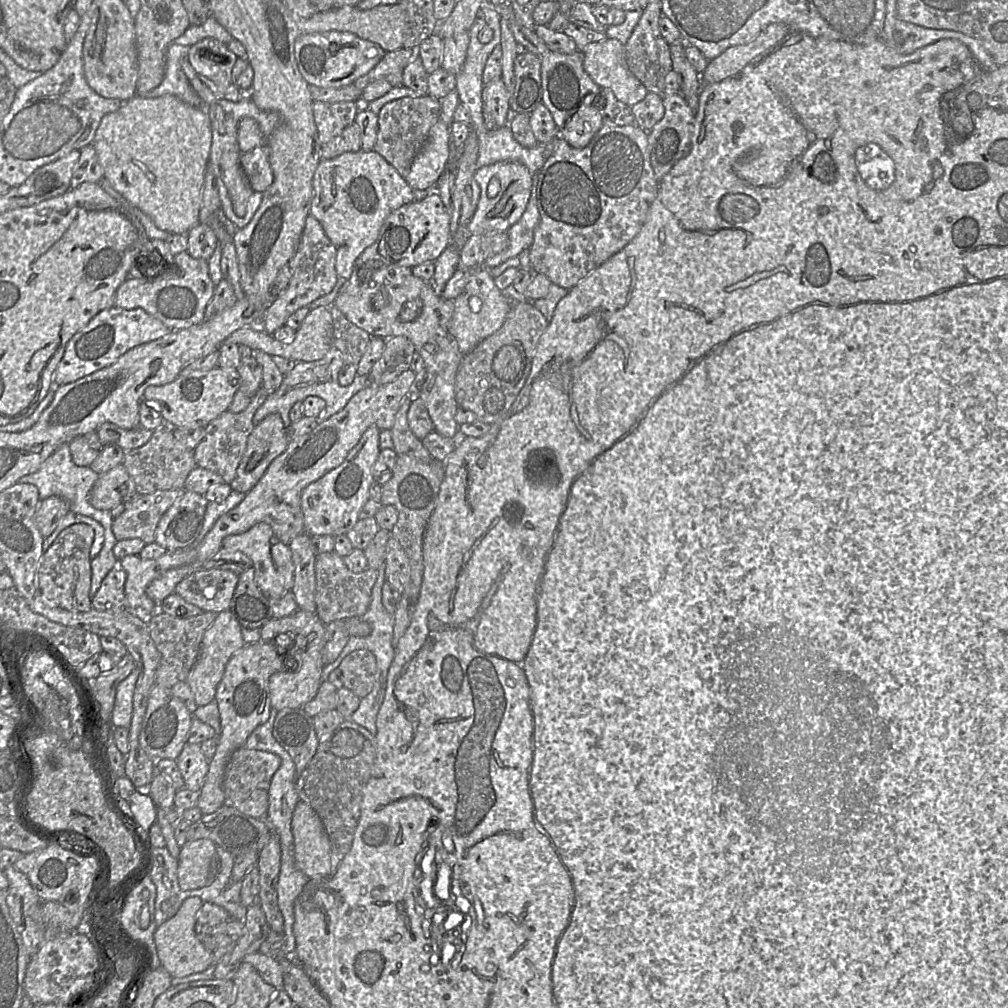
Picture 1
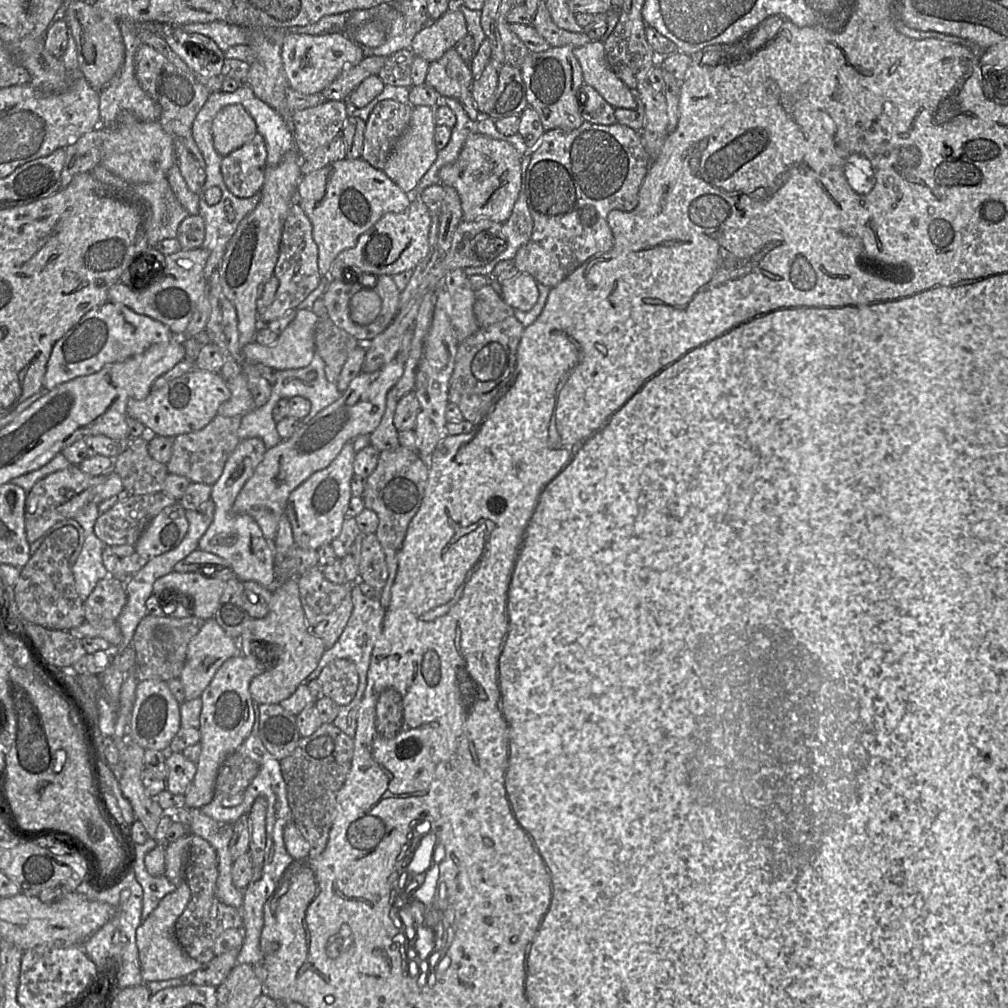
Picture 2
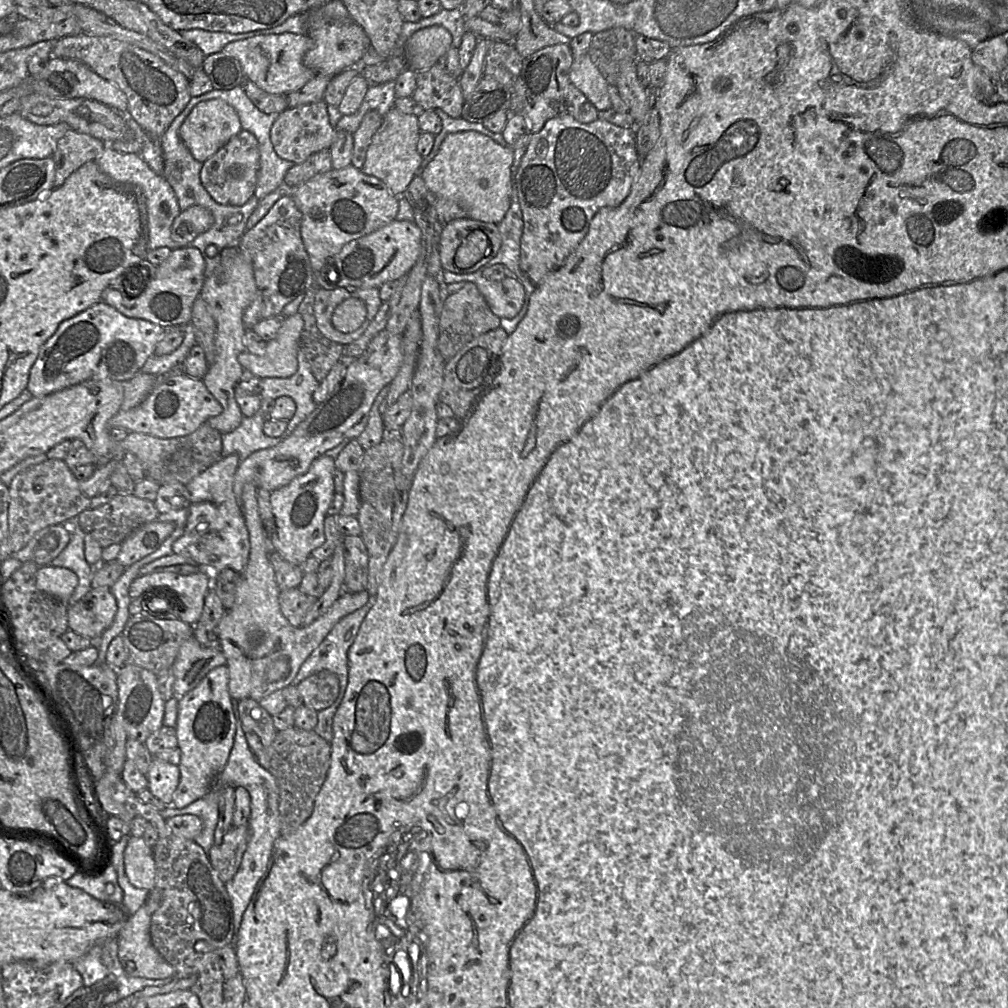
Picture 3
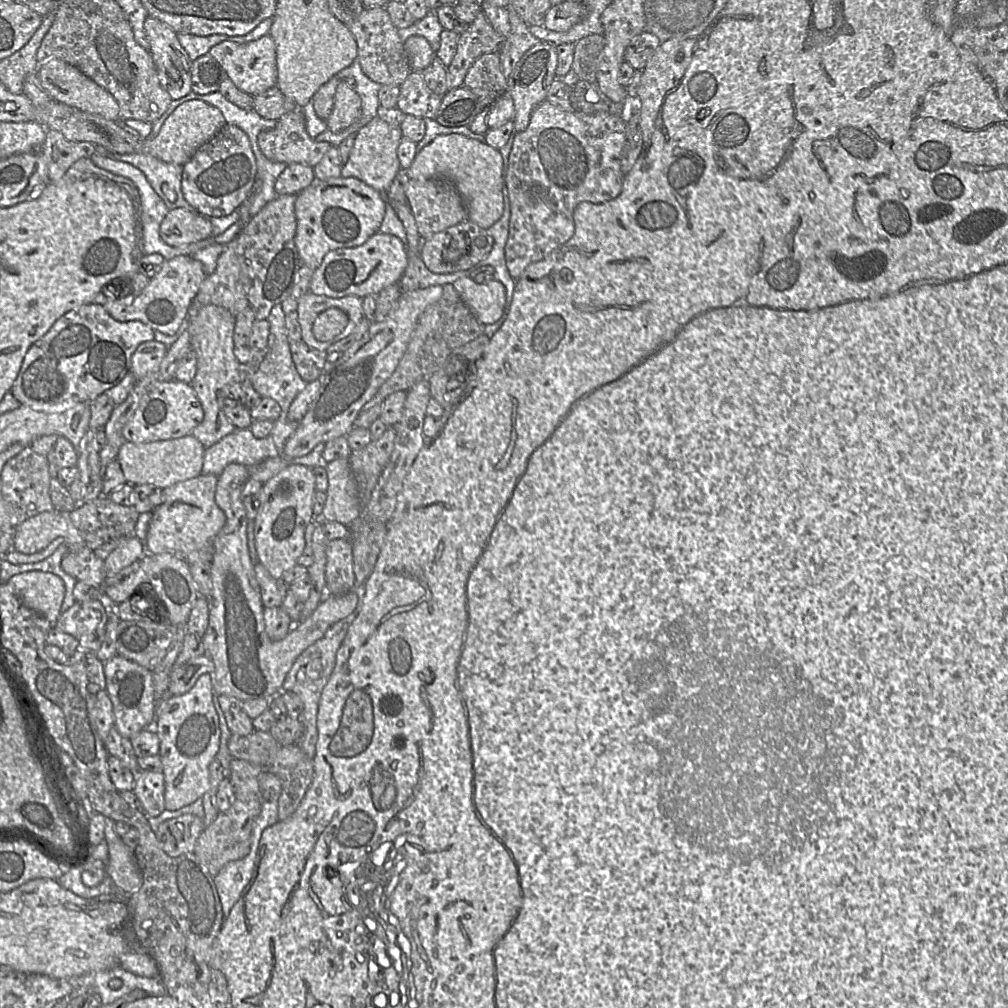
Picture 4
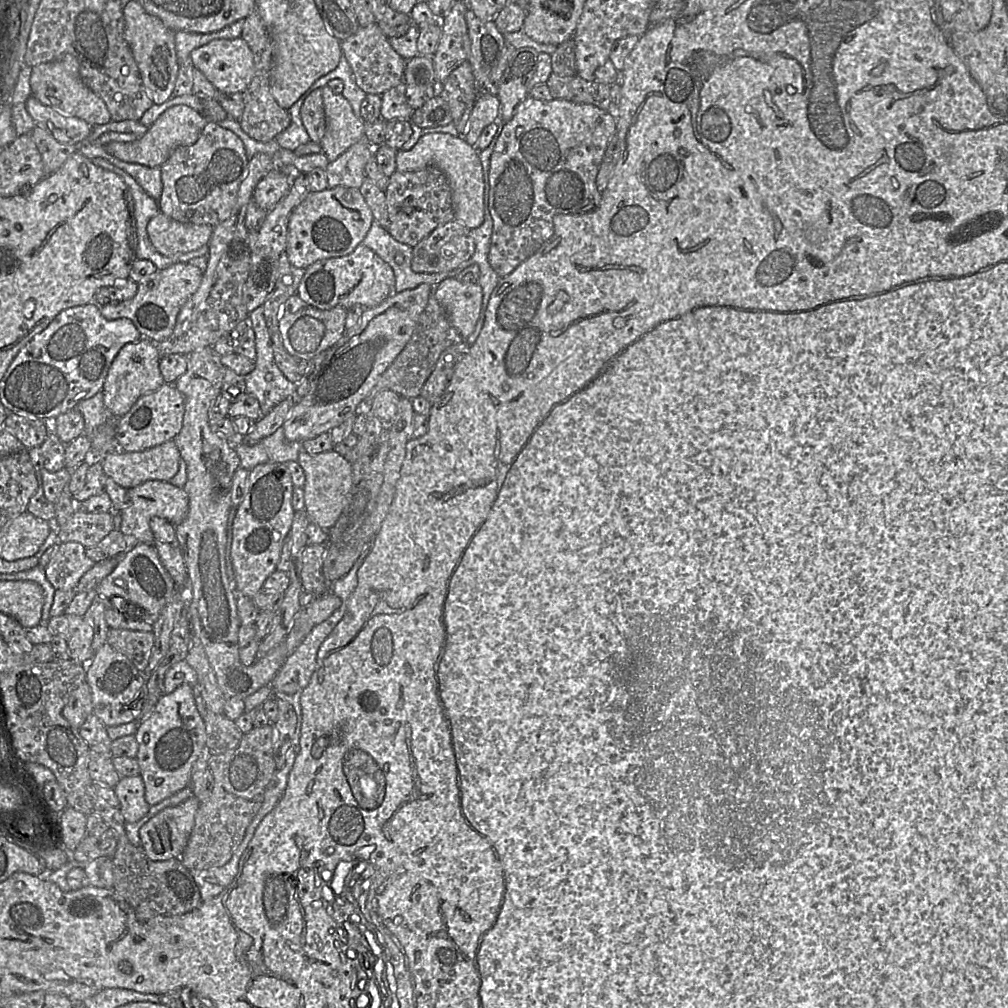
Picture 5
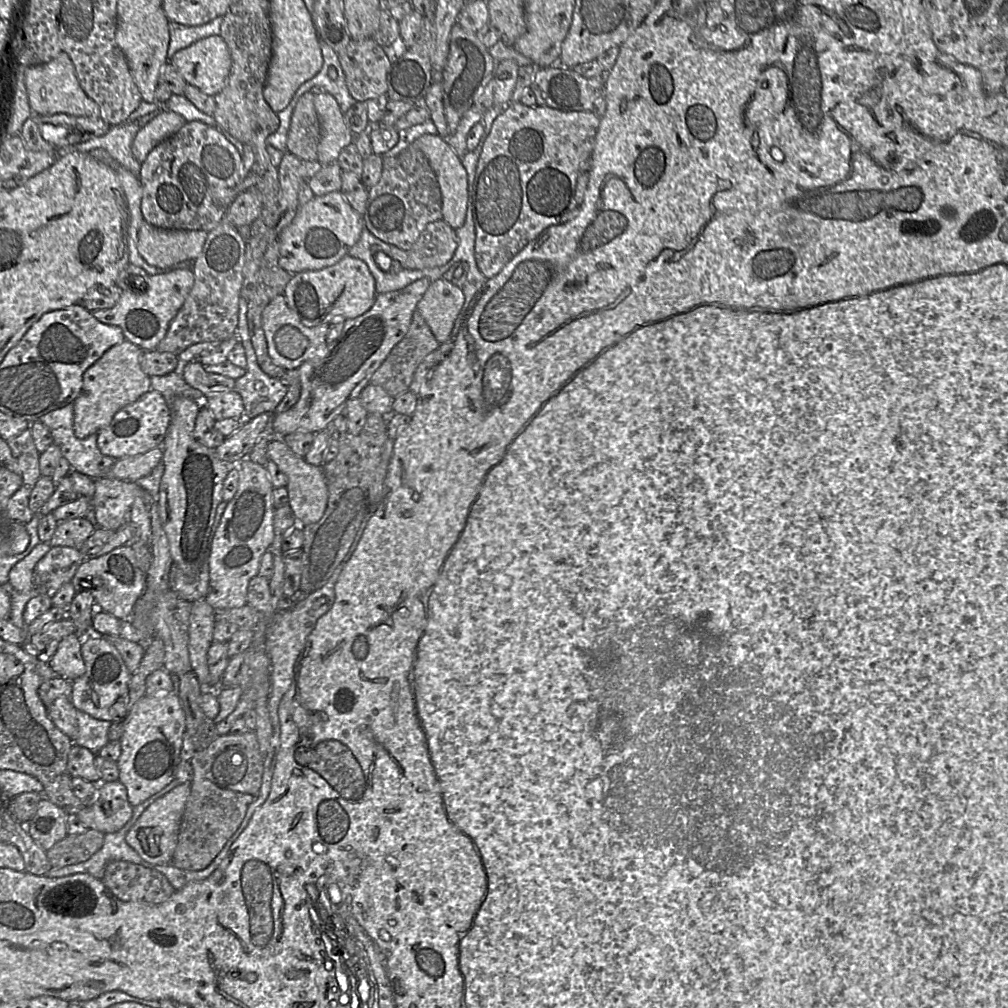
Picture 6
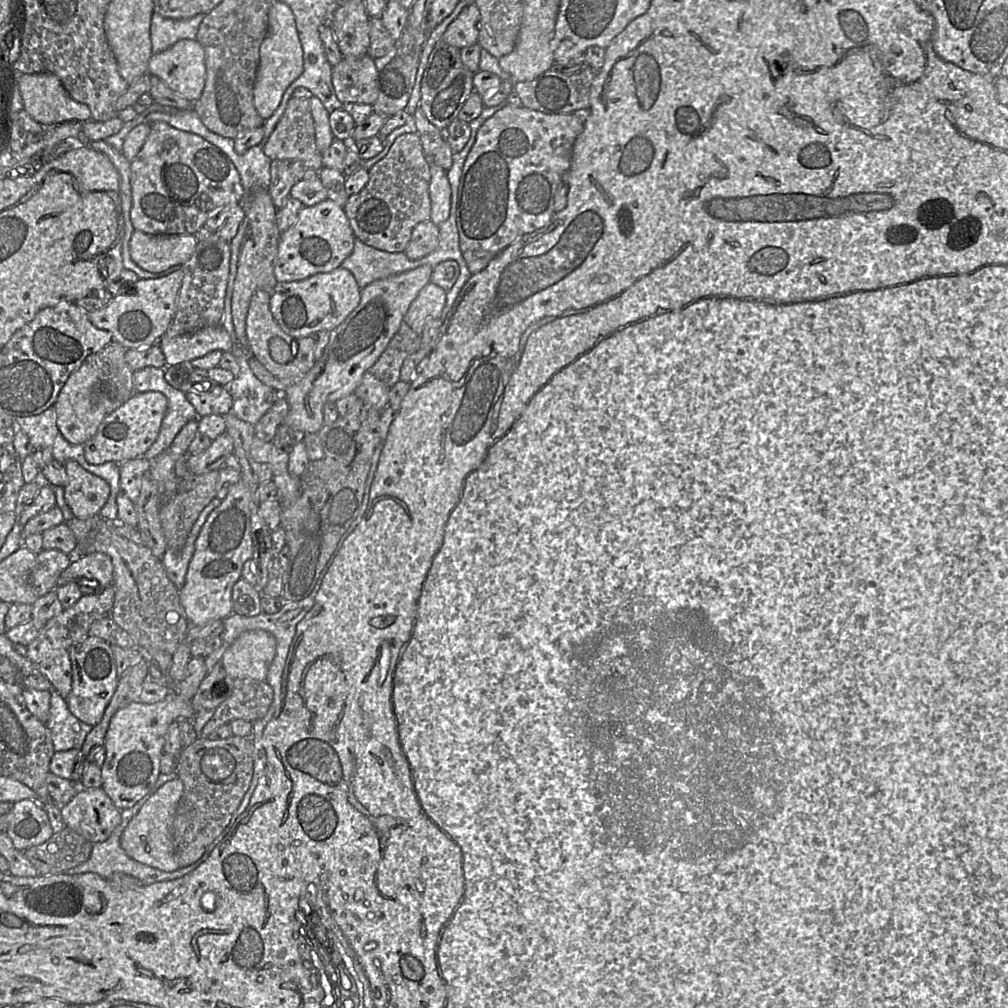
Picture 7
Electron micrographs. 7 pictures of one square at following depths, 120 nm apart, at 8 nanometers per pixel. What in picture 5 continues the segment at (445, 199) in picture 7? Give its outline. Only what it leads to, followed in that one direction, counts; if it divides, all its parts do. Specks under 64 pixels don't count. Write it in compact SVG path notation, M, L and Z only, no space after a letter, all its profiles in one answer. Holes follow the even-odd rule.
M447 133L426 134L410 150L398 151L396 170L412 172L428 166L435 166L440 169L446 175L452 190L455 220L471 230L480 227L486 218L484 203L485 176L479 152L461 136L453 136Z

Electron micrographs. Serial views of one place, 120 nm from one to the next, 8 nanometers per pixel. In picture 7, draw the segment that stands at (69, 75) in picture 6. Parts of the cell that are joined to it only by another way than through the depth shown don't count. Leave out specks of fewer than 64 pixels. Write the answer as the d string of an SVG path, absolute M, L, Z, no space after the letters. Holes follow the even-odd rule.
M49 72L23 74L18 81L24 110L42 126L91 120L86 104L74 100L60 79Z

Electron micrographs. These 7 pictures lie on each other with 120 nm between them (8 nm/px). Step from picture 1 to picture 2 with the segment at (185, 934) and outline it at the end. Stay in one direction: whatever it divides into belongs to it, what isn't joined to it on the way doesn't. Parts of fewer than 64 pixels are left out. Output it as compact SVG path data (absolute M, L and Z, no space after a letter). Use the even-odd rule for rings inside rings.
M185 880L166 895L136 930L136 945L143 983L190 976L203 964L191 958L177 940L175 925L191 899Z

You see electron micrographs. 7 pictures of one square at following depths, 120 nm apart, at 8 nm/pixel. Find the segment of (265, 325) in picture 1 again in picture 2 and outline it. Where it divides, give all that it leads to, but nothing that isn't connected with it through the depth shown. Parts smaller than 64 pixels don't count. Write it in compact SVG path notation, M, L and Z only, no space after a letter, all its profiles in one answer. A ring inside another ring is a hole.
M293 203L290 207L283 226L274 277L278 279L279 287L274 301L259 317L261 325L280 318L290 309L295 309L319 286L323 278L318 267L318 247L313 239L312 224L298 203Z

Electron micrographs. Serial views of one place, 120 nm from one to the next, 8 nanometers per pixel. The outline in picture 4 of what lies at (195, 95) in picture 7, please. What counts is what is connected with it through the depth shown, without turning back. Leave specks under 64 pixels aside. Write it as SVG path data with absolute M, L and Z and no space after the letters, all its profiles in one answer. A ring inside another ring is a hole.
M269 35L244 43L224 41L213 46L208 54L220 63L228 79L243 92L256 96L277 85L276 47Z

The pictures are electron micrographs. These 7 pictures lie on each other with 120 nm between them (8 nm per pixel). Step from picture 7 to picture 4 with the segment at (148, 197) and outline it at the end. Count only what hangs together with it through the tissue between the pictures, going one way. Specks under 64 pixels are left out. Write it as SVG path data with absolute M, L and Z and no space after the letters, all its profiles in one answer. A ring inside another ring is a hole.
M227 123L182 166L182 195L195 211L207 218L229 215L253 192L257 175L255 155L247 134L233 124Z

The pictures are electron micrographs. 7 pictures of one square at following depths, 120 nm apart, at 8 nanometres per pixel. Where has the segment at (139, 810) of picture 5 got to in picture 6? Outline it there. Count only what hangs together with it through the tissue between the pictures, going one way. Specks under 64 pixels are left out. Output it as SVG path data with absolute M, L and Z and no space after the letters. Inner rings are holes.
M115 780L101 783L95 802L72 817L87 829L110 834L120 830L130 820L133 808L126 787Z

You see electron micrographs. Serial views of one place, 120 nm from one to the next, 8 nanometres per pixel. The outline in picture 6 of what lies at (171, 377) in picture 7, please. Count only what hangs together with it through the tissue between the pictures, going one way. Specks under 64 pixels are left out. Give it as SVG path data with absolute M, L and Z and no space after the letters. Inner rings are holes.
M191 361L181 366L183 380L192 388L200 391L204 399L235 391L236 380L220 374L207 372L206 365Z

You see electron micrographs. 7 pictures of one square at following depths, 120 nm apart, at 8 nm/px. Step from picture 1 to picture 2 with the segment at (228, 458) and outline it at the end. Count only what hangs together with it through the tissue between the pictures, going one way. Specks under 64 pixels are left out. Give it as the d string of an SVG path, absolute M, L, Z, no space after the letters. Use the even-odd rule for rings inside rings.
M217 415L204 428L176 436L171 457L166 463L169 474L186 477L193 483L214 484L221 476L227 459L242 441L238 436L242 417Z

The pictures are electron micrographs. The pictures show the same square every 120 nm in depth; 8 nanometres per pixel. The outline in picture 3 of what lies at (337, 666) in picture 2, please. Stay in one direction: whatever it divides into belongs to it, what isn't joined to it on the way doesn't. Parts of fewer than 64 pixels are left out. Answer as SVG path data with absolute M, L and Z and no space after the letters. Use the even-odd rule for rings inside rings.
M327 670L311 675L299 683L297 688L303 705L317 712L338 705L343 697L337 675Z

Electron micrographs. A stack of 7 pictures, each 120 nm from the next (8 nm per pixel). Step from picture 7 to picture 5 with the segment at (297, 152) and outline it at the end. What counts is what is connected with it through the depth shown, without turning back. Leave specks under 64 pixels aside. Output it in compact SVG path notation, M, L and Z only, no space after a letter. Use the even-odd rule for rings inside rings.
M322 88L311 92L305 98L300 114L310 138L309 142L320 143L326 128Z

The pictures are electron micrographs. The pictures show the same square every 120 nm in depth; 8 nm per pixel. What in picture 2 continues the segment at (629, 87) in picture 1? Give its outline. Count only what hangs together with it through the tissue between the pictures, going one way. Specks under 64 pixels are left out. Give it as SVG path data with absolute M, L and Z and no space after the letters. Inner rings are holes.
M602 40L574 48L584 83L594 88L614 108L638 107L635 91L629 88L609 66Z

